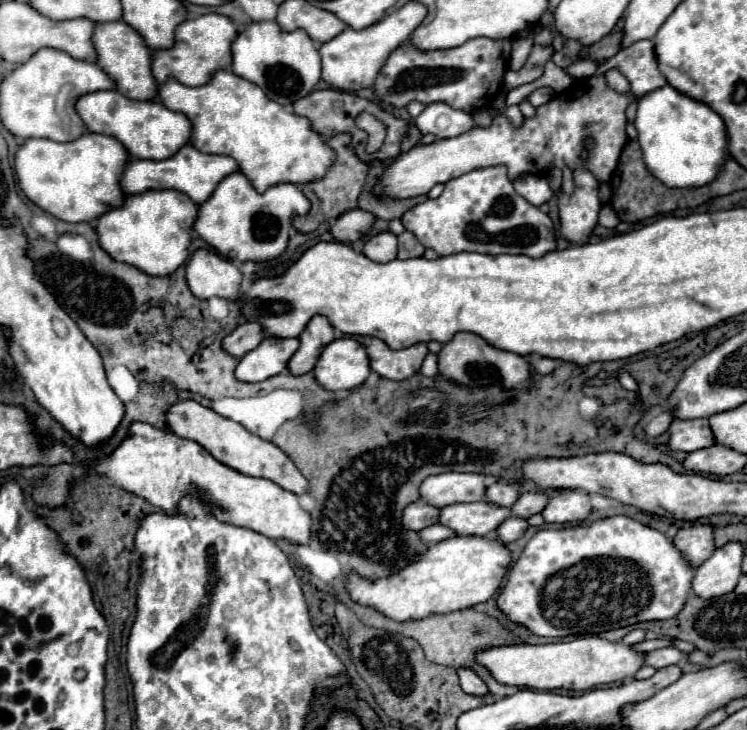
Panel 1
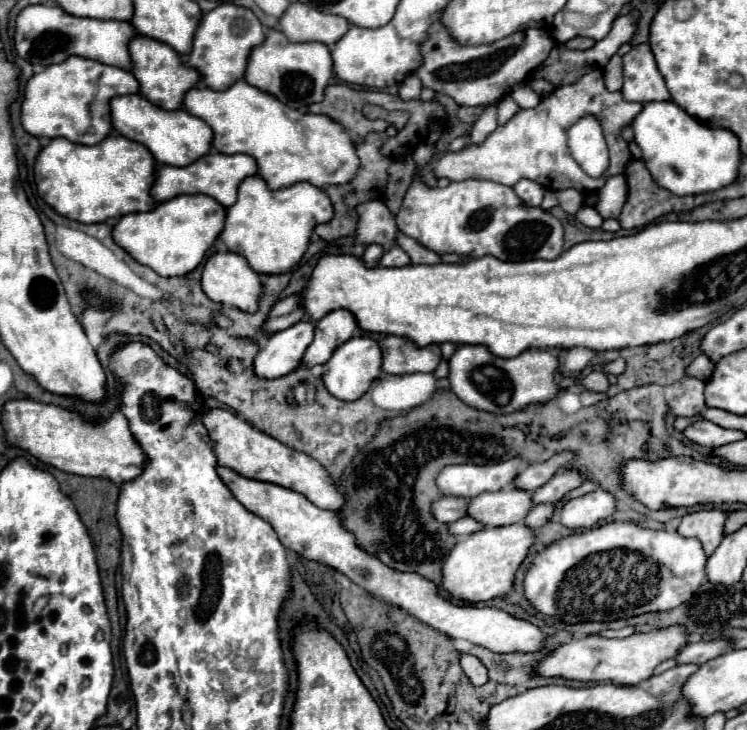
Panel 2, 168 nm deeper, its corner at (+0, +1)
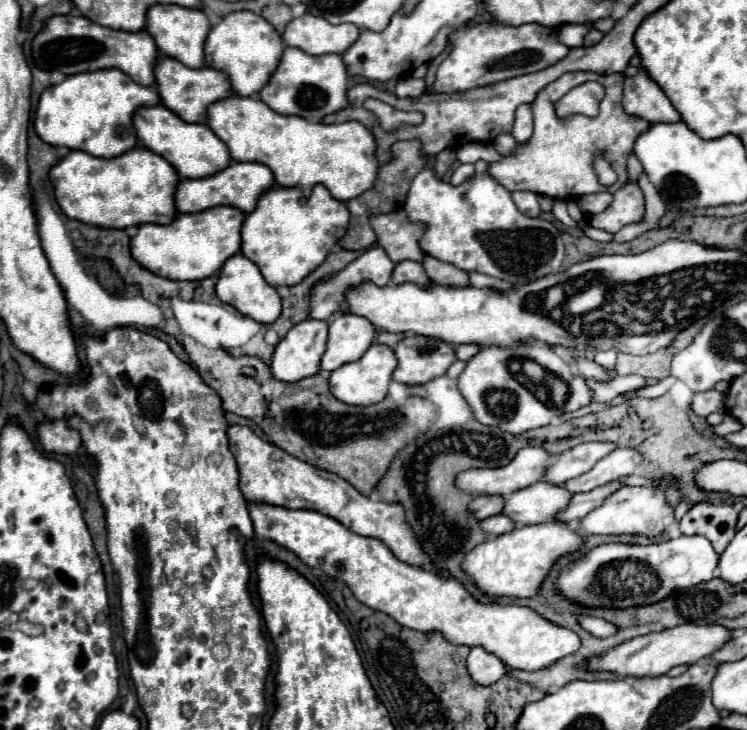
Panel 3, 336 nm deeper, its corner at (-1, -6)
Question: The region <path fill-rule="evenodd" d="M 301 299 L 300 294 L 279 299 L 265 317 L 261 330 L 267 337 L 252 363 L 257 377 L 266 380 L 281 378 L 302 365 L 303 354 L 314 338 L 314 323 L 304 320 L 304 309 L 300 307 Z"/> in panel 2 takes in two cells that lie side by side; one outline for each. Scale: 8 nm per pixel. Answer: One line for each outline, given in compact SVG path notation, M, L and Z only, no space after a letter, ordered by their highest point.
M300 294L279 299L265 317L265 321L261 325L262 332L270 337L275 332L286 330L286 328L293 326L293 324L304 320L304 309L300 307L301 299Z
M301 320L301 322L293 324L293 326L286 328L286 330L275 332L270 337L267 336L253 360L252 369L254 374L259 378L272 380L281 378L281 376L297 370L302 365L301 360L303 354L309 344L311 344L311 341L313 341L313 338L314 323L308 322L307 320Z

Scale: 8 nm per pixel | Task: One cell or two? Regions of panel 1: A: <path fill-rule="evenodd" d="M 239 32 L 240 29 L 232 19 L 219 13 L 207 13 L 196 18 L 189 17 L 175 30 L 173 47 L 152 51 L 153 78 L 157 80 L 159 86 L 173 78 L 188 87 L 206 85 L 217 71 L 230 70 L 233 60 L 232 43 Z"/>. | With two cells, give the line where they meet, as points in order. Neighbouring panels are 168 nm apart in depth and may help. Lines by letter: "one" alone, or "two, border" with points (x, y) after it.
A: one

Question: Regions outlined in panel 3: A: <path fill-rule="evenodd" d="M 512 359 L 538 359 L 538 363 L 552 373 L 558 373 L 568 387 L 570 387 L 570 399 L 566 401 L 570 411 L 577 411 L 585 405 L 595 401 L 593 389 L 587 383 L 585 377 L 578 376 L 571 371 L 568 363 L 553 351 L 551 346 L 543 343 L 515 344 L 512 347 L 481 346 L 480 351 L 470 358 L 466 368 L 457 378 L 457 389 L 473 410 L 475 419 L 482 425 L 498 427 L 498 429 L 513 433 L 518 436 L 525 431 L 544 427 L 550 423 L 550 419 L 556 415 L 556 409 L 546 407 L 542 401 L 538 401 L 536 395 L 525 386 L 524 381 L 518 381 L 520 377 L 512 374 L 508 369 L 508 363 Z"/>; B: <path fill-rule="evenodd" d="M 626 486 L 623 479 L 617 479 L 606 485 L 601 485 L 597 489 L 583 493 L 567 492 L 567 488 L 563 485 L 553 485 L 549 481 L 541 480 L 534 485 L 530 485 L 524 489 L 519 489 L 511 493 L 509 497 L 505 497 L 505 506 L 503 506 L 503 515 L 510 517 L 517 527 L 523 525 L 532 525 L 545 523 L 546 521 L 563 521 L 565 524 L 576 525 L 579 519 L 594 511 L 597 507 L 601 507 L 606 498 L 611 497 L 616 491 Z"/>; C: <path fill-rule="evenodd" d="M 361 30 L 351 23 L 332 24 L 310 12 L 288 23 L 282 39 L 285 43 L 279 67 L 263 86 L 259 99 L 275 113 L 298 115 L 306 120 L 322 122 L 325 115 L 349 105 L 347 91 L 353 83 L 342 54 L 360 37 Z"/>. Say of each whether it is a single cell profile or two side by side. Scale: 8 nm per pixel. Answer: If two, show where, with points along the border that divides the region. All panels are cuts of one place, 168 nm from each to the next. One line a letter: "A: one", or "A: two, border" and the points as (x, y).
A: one
B: two, border (573, 494), (566, 507), (554, 516), (555, 519)
C: two, border (285, 46), (295, 46), (314, 55), (336, 53), (341, 56)

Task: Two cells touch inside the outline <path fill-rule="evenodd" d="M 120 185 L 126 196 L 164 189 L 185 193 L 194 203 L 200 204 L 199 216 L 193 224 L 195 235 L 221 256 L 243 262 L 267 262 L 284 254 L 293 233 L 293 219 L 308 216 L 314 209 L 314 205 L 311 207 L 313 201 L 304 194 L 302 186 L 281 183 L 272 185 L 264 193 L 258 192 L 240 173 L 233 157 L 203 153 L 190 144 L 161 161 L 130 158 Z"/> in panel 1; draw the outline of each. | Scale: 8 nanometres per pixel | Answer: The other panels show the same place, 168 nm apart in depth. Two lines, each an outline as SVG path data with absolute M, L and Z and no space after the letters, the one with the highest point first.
M187 144L173 157L161 161L130 158L125 166L120 185L126 196L149 190L173 189L188 195L194 203L202 204L211 198L219 182L235 172L240 172L240 167L233 157L203 153L193 145Z
M235 172L219 182L211 198L200 204L193 229L195 235L225 258L267 262L284 254L293 233L293 219L308 216L314 209L311 203L314 204L300 185L281 183L261 193L243 173Z

